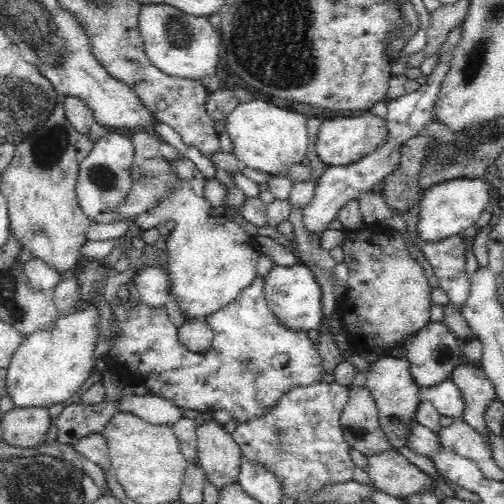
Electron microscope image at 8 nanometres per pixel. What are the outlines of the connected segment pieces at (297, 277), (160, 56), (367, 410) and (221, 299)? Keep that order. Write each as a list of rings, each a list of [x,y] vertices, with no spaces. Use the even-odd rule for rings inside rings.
[[[302,262],[292,266],[274,265],[264,278],[265,297],[273,315],[286,329],[296,333],[320,331],[323,326],[324,305],[322,305],[322,287],[312,273],[312,269]]]
[[[142,4],[139,29],[150,64],[168,76],[188,80],[214,76],[222,42],[219,31],[208,20],[208,16],[192,16],[168,4]]]
[[[349,388],[350,401],[344,408],[340,423],[344,426],[344,437],[354,449],[364,456],[378,456],[382,452],[398,452],[400,449],[388,442],[379,420],[377,410],[368,389]]]
[[[190,159],[171,161],[174,175],[178,175],[178,185],[174,192],[159,202],[154,208],[140,213],[135,220],[142,230],[150,230],[159,223],[174,220],[176,226],[167,236],[166,263],[169,295],[174,298],[181,314],[188,321],[203,321],[210,314],[218,312],[250,286],[257,274],[259,246],[255,238],[234,221],[210,216],[210,206],[203,197],[206,178],[198,171]]]

